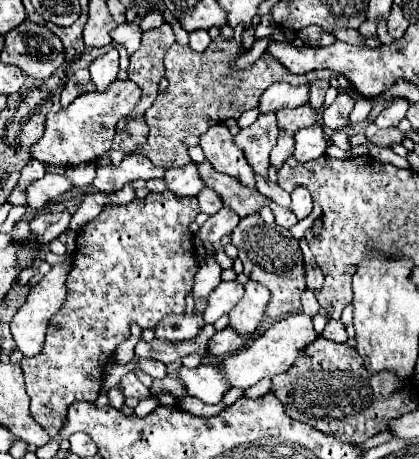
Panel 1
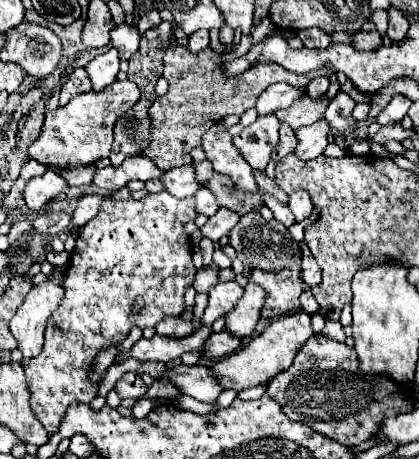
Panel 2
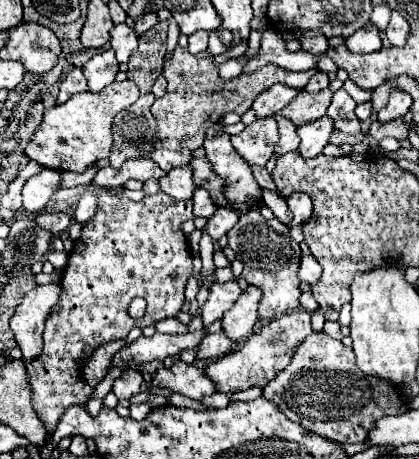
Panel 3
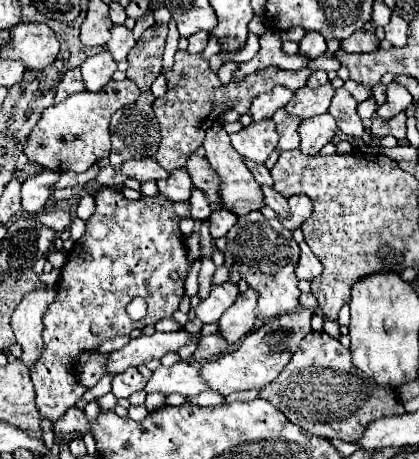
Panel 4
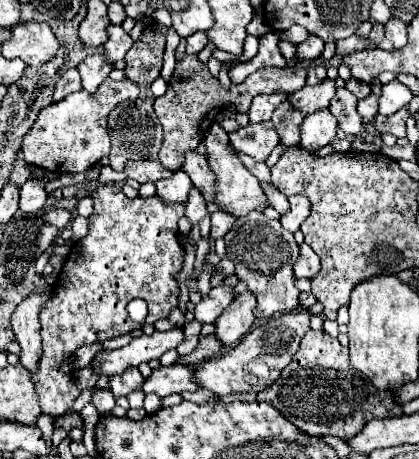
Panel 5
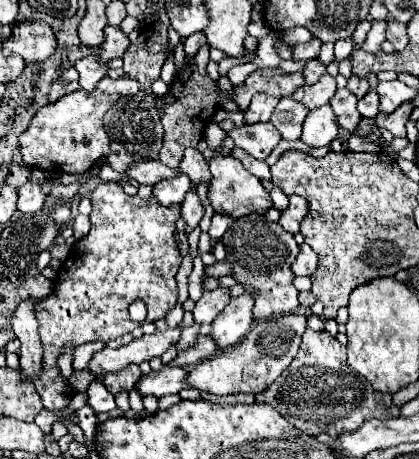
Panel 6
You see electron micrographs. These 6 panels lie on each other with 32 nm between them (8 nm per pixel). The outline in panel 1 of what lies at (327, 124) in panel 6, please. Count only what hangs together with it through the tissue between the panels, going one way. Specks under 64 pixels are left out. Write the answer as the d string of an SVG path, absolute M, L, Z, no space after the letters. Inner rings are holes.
M324 124L300 128L294 134L294 138L296 138L296 150L294 150L296 160L308 162L308 160L322 156L326 152L326 146L328 146L328 142L324 140L324 132L326 132Z

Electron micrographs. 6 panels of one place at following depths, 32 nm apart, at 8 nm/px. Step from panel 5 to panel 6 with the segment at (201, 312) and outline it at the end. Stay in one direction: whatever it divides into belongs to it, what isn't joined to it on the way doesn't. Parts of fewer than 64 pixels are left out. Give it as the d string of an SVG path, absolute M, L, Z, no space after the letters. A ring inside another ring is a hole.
M216 288L212 292L204 292L192 310L194 322L210 324L222 312L222 308L226 308L228 302L230 302L228 288Z

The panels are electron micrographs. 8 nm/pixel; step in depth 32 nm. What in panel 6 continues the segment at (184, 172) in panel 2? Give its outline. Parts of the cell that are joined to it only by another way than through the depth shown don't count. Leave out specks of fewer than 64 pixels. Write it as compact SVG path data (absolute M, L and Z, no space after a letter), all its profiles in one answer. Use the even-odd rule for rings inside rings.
M180 174L172 180L162 180L160 184L156 184L152 196L162 206L172 206L172 204L180 204L180 200L184 200L188 190L190 190L190 178L186 174Z

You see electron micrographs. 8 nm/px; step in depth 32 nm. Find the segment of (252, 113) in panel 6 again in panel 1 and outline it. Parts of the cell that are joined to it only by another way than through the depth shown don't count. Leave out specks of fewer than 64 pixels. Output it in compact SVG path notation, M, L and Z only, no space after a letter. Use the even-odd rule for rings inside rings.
M272 84L258 102L260 114L276 112L280 108L296 108L308 100L308 88L310 86L290 86L290 84Z

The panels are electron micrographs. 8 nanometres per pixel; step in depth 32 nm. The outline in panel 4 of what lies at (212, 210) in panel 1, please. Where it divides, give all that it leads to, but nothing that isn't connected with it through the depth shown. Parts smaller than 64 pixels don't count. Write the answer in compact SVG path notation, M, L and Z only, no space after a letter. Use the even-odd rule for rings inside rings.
M196 188L192 190L192 196L190 196L188 204L190 204L190 218L192 220L204 220L204 218L208 218L212 214L206 196Z

